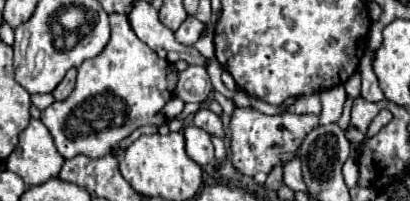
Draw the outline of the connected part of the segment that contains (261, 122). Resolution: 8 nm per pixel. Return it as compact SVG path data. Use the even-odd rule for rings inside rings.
M344 85L330 87L330 91L322 91L320 99L322 99L322 115L294 115L294 113L264 115L252 107L234 107L234 113L230 117L230 151L232 151L230 161L236 167L236 171L248 177L254 177L256 173L268 173L274 165L288 163L296 155L302 139L314 127L336 123L342 113L342 105L346 101Z

